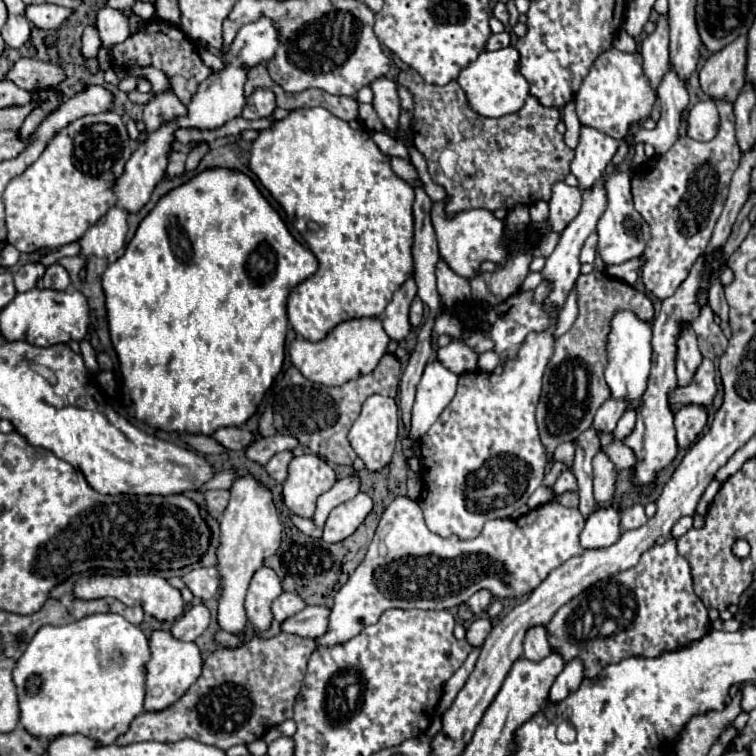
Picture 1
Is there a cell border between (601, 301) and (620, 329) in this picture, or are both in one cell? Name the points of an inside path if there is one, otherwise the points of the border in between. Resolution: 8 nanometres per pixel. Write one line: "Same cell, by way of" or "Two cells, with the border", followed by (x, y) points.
Two cells, with the border (605, 366), (607, 365), (605, 344), (607, 334), (610, 332), (609, 322), (613, 314), (616, 314), (619, 310), (632, 310), (641, 320), (652, 322)

